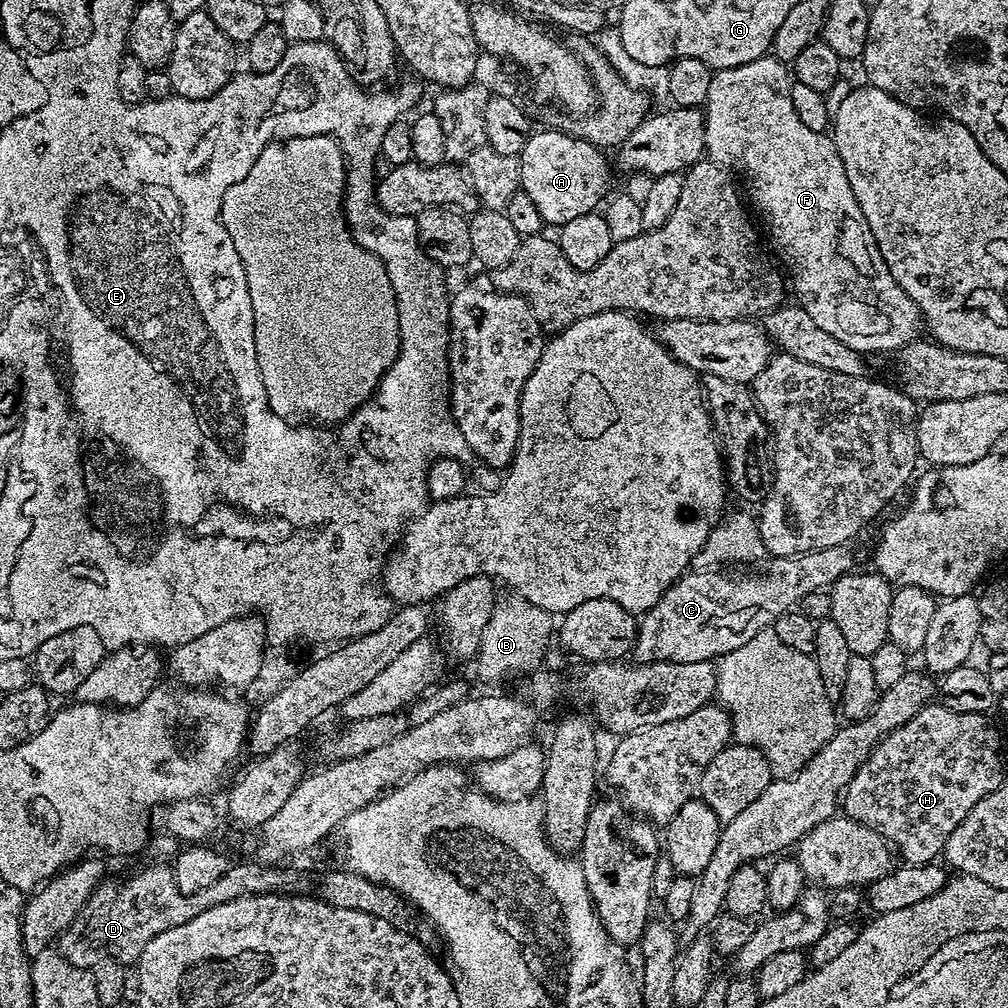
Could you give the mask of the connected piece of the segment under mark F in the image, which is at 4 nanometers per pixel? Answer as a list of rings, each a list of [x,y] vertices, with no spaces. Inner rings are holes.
[[[771,54],[759,56],[757,60],[747,60],[742,66],[713,71],[710,78],[710,94],[702,105],[704,125],[706,126],[706,146],[704,150],[707,159],[713,160],[715,164],[731,170],[737,177],[740,175],[744,179],[745,189],[743,188],[743,191],[746,196],[746,191],[748,191],[753,206],[760,211],[761,218],[769,224],[768,232],[772,235],[773,242],[780,247],[781,258],[788,263],[789,273],[787,272],[787,275],[790,277],[791,291],[792,288],[796,291],[797,297],[795,296],[795,299],[800,307],[806,310],[806,314],[810,314],[810,318],[814,318],[814,322],[818,322],[818,326],[822,326],[822,330],[834,334],[834,338],[838,338],[838,342],[846,342],[846,346],[850,346],[850,350],[861,354],[869,354],[868,352],[893,353],[921,335],[922,317],[920,308],[906,294],[906,290],[902,290],[902,286],[898,286],[894,274],[890,274],[890,270],[882,258],[882,250],[878,250],[878,242],[874,242],[874,234],[866,222],[866,214],[862,214],[862,206],[858,206],[858,198],[854,198],[854,190],[850,190],[850,178],[846,178],[846,166],[838,154],[831,135],[818,130],[810,130],[810,126],[805,126],[802,118],[798,118],[797,112],[794,111],[794,102],[790,102],[790,90],[793,83],[789,65],[783,64],[781,60],[776,59]]]

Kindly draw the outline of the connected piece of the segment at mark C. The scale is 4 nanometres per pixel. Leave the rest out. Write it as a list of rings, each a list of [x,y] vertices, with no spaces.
[[[848,544],[830,546],[826,550],[814,550],[801,556],[777,556],[769,559],[768,573],[765,576],[732,577],[728,570],[689,570],[675,580],[654,602],[650,611],[639,617],[636,625],[636,647],[634,656],[641,664],[653,664],[659,660],[670,662],[702,662],[715,661],[730,654],[730,650],[738,650],[738,646],[746,646],[754,634],[769,631],[776,619],[783,612],[791,612],[797,607],[799,600],[812,596],[815,592],[831,589],[842,576],[853,571],[852,552]]]

